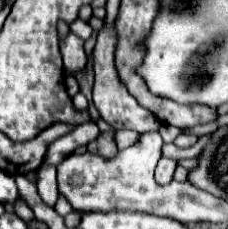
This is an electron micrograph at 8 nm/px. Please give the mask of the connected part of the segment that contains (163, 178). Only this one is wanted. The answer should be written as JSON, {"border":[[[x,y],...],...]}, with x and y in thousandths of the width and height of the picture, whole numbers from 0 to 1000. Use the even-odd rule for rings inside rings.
{"border":[[[711,686],[711,694],[693,703],[693,729],[684,729],[684,790],[693,790],[702,808],[746,799],[746,790],[754,790],[754,764],[763,764],[763,738],[772,738],[772,703]]]}

